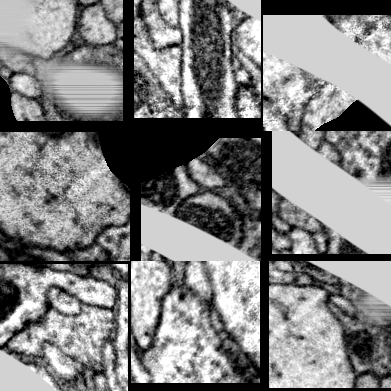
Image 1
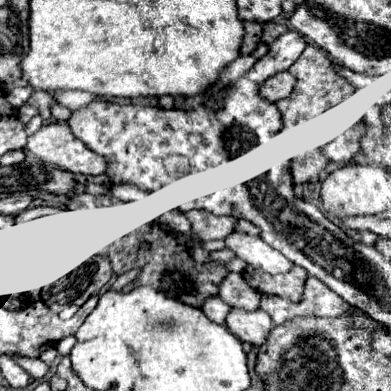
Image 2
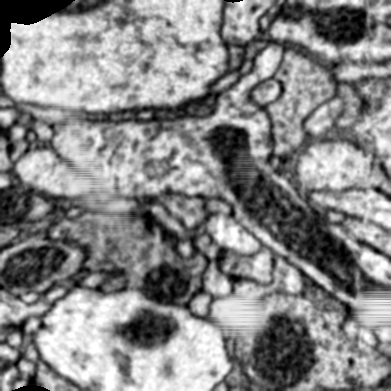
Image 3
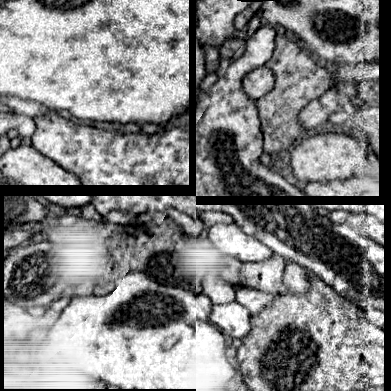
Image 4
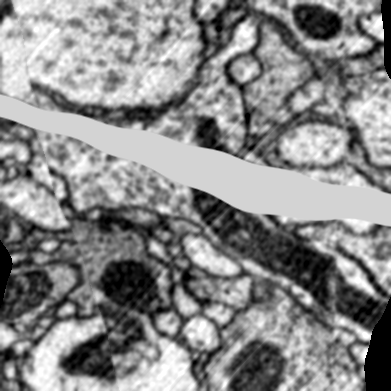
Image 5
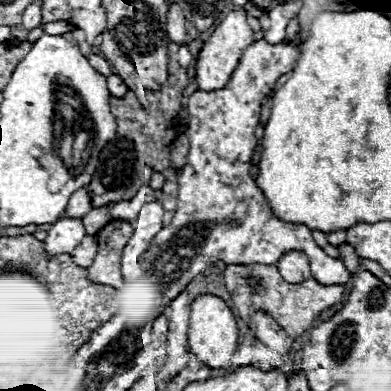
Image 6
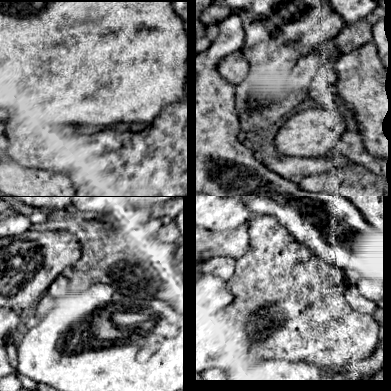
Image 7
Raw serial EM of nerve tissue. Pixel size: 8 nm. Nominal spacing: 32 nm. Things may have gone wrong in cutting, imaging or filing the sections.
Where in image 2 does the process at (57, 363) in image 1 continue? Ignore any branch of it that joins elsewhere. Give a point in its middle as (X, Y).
(348, 144)

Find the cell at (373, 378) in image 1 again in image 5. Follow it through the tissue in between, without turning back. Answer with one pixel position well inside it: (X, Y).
(170, 323)

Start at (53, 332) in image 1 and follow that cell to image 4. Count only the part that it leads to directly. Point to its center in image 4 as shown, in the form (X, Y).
(298, 80)

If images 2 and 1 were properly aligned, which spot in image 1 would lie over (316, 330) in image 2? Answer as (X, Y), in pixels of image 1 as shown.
(141, 78)

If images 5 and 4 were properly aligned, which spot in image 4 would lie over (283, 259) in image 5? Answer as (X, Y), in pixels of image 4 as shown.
(316, 243)

